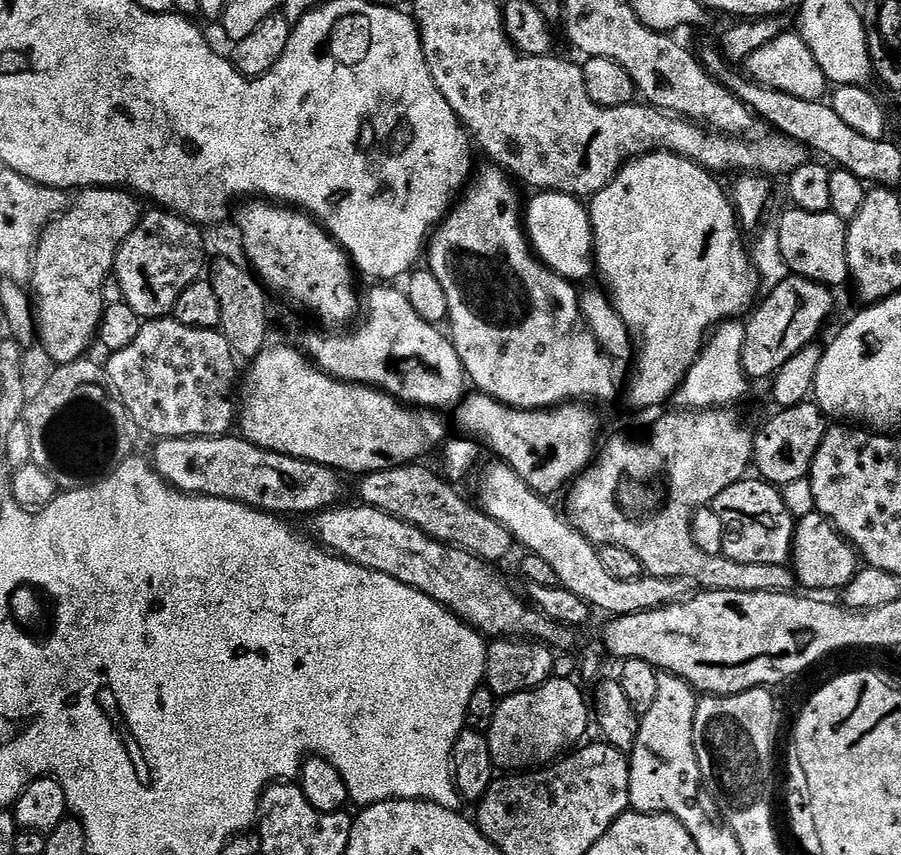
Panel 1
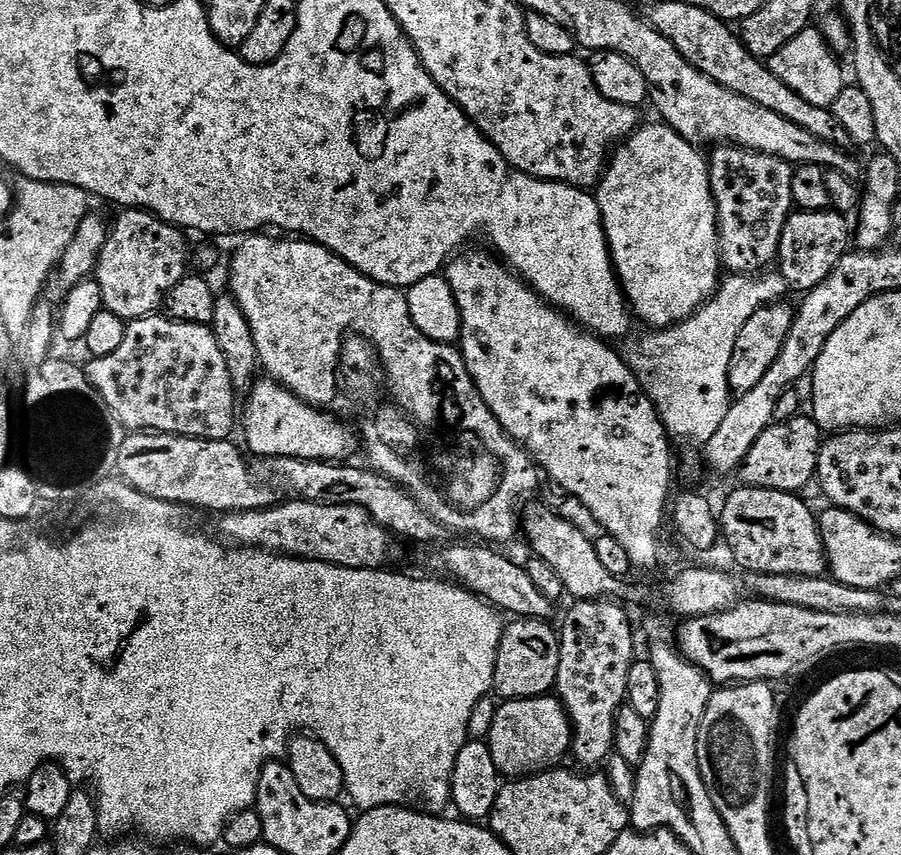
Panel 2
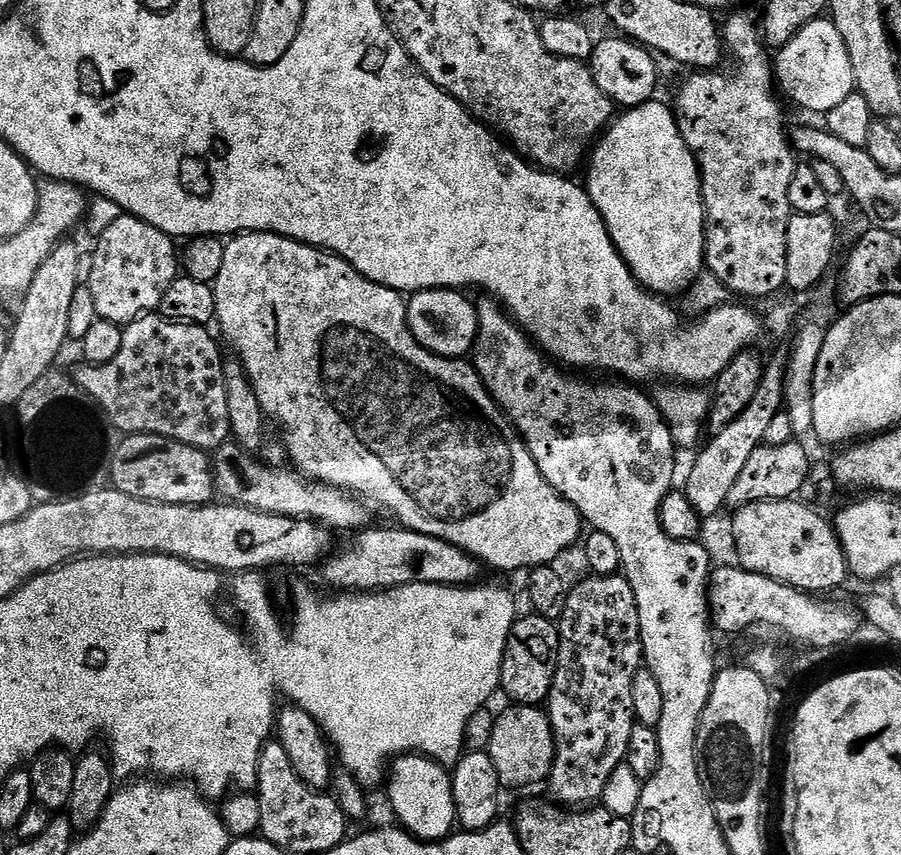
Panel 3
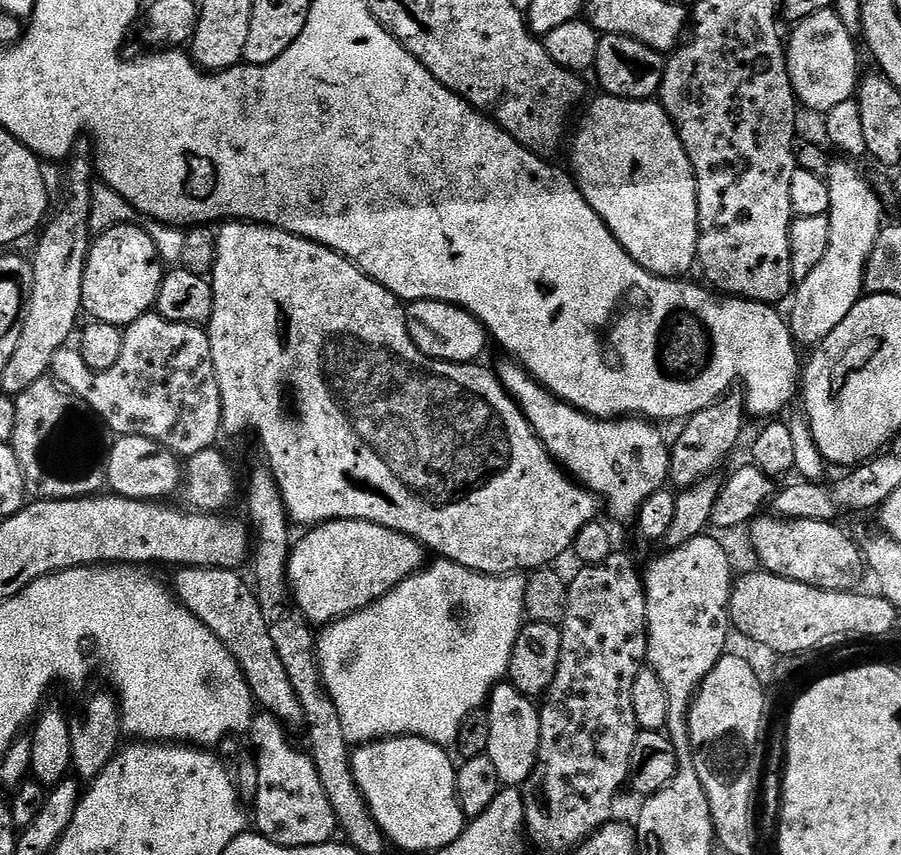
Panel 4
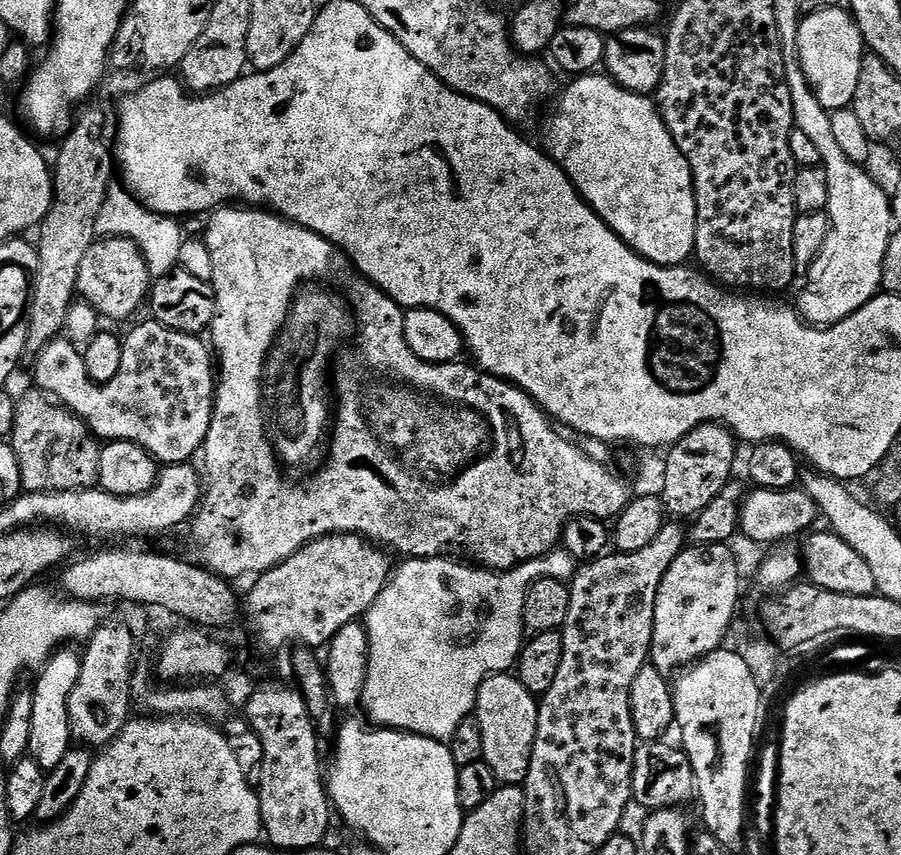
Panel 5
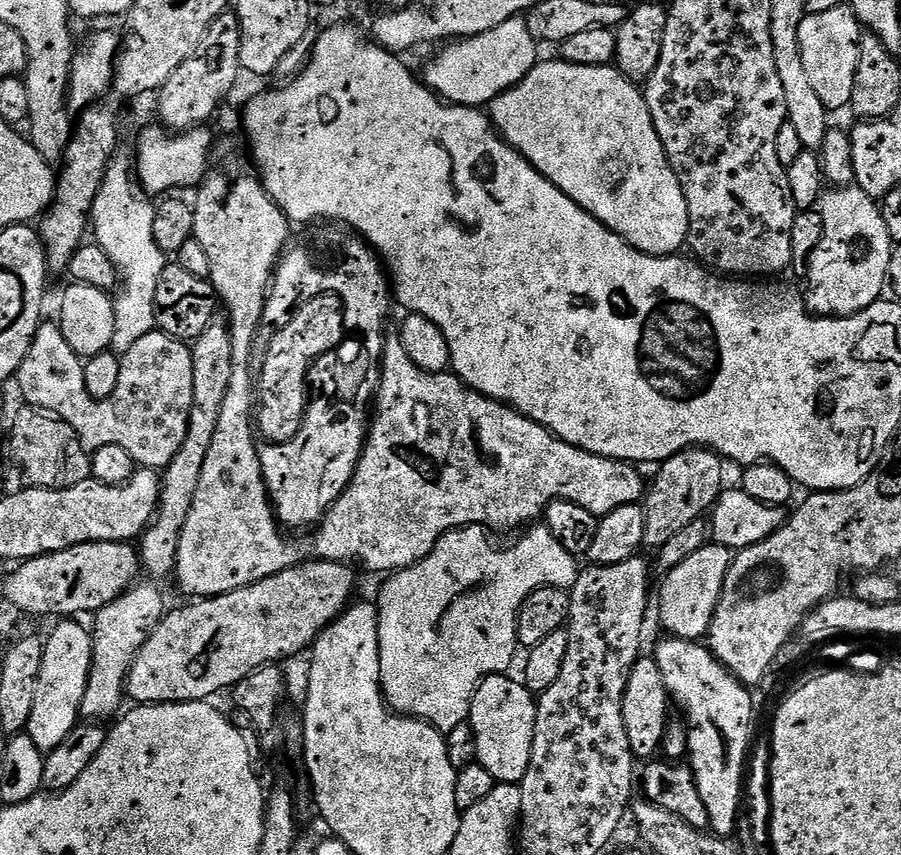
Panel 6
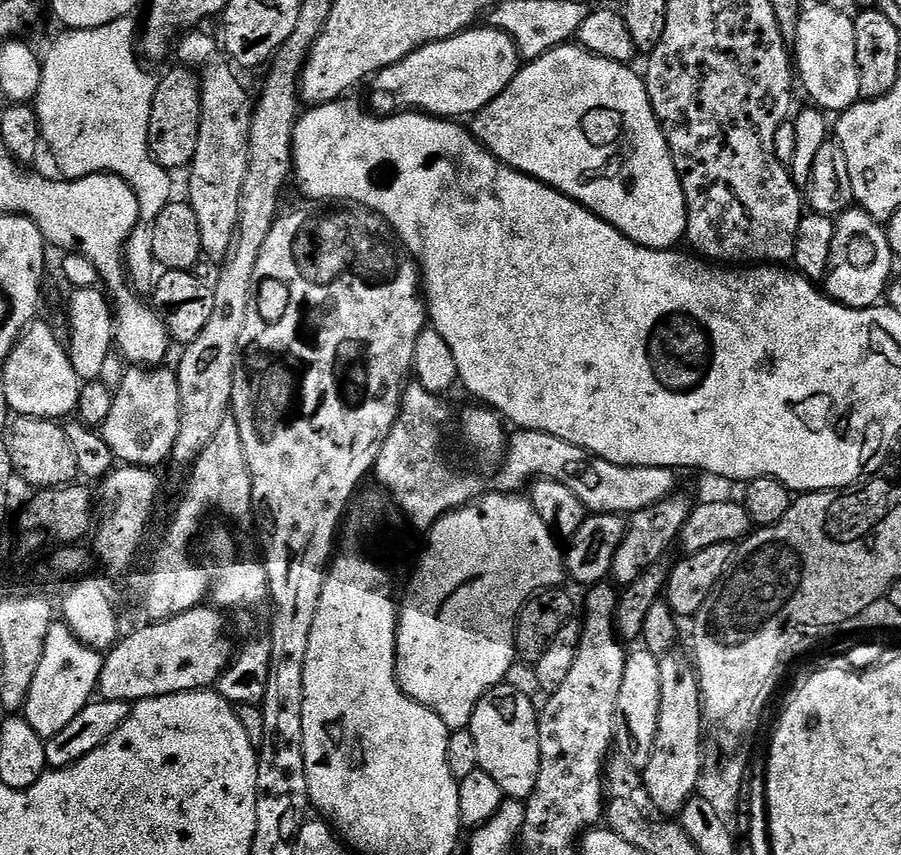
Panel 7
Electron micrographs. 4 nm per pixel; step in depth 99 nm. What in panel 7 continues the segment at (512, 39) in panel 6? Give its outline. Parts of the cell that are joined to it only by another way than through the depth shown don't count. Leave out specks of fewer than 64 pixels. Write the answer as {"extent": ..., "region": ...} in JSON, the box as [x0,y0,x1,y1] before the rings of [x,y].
{"extent":[371,26,522,118],"region":[[[473,26],[445,40],[433,40],[402,58],[402,62],[376,73],[371,81],[371,107],[380,114],[423,110],[441,118],[468,118],[483,110],[510,86],[522,61],[516,43],[502,30],[480,27]]]}

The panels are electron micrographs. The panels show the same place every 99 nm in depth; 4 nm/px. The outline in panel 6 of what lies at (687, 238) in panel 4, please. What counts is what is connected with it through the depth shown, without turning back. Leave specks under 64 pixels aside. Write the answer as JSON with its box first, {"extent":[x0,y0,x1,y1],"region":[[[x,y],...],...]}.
{"extent":[490,58,688,256],"region":[[[562,58],[541,59],[513,88],[490,105],[497,132],[562,194],[582,206],[630,247],[648,256],[671,256],[688,243],[688,203],[680,176],[668,161],[662,138],[652,121],[644,93],[616,66],[578,66]]]}

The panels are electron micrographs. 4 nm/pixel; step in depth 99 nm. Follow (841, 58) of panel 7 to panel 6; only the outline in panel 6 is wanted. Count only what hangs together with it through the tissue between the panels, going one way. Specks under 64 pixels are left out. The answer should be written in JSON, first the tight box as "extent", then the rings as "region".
{"extent":[800,6,862,110],"region":[[[848,6],[813,12],[805,15],[802,22],[800,27],[802,62],[806,65],[806,74],[810,74],[810,82],[818,93],[818,98],[822,98],[822,102],[830,110],[847,109],[851,105],[860,61],[861,35],[862,25],[856,19],[855,12]]]}

